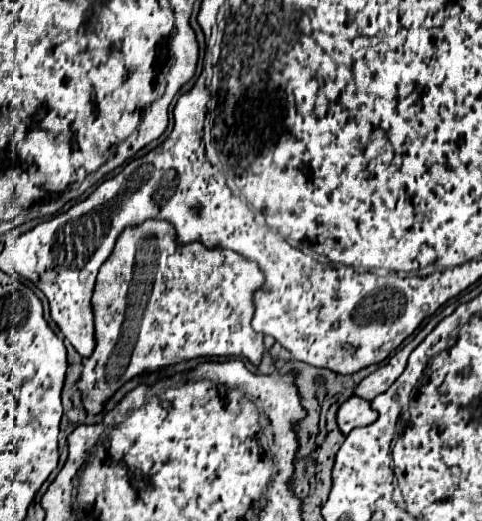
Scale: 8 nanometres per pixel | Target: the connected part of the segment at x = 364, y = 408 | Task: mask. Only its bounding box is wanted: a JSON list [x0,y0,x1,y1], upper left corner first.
[337,395,377,435]

